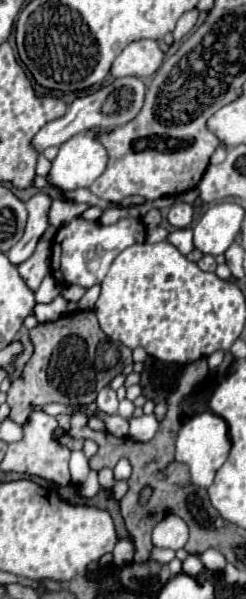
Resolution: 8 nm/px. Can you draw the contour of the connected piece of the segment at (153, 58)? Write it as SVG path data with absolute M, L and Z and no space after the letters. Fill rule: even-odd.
M155 40L131 42L113 62L113 78L153 76L163 64L163 52Z

